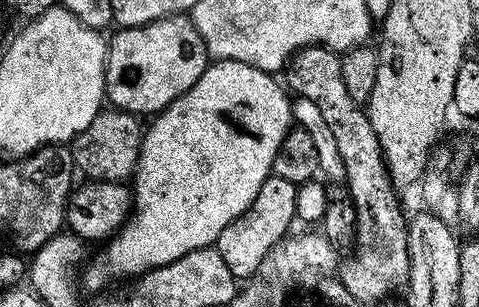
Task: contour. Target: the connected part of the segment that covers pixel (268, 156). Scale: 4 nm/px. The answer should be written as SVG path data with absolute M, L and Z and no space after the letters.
M224 59L216 62L214 65L208 66L201 78L199 78L186 93L174 99L171 104L164 108L163 111L158 112L158 114L150 120L150 123L152 122L151 128L148 126L143 132L138 163L135 166L133 174L135 187L133 186L133 210L129 215L129 223L135 226L135 232L130 235L129 232L120 230L118 234L106 244L106 246L108 245L107 260L105 260L104 263L97 264L95 272L91 275L92 281L95 282L97 286L105 286L106 283L110 281L111 275L119 275L122 271L127 275L137 274L136 276L142 277L146 275L148 271L153 270L154 267L164 267L173 261L177 261L181 257L185 257L185 253L212 245L216 251L221 253L221 261L225 261L225 265L229 265L229 273L236 281L250 280L254 271L261 265L262 259L273 249L273 245L276 242L273 233L275 229L279 228L282 223L286 221L286 211L289 211L288 206L287 209L283 205L277 207L273 205L269 206L271 201L266 197L267 190L269 190L270 187L280 186L281 180L273 174L271 166L273 165L275 154L277 153L281 141L287 136L287 132L290 131L293 126L292 102L283 96L284 88L282 86L280 86L281 88L277 87L272 81L274 80L259 68L250 67L236 60Z

